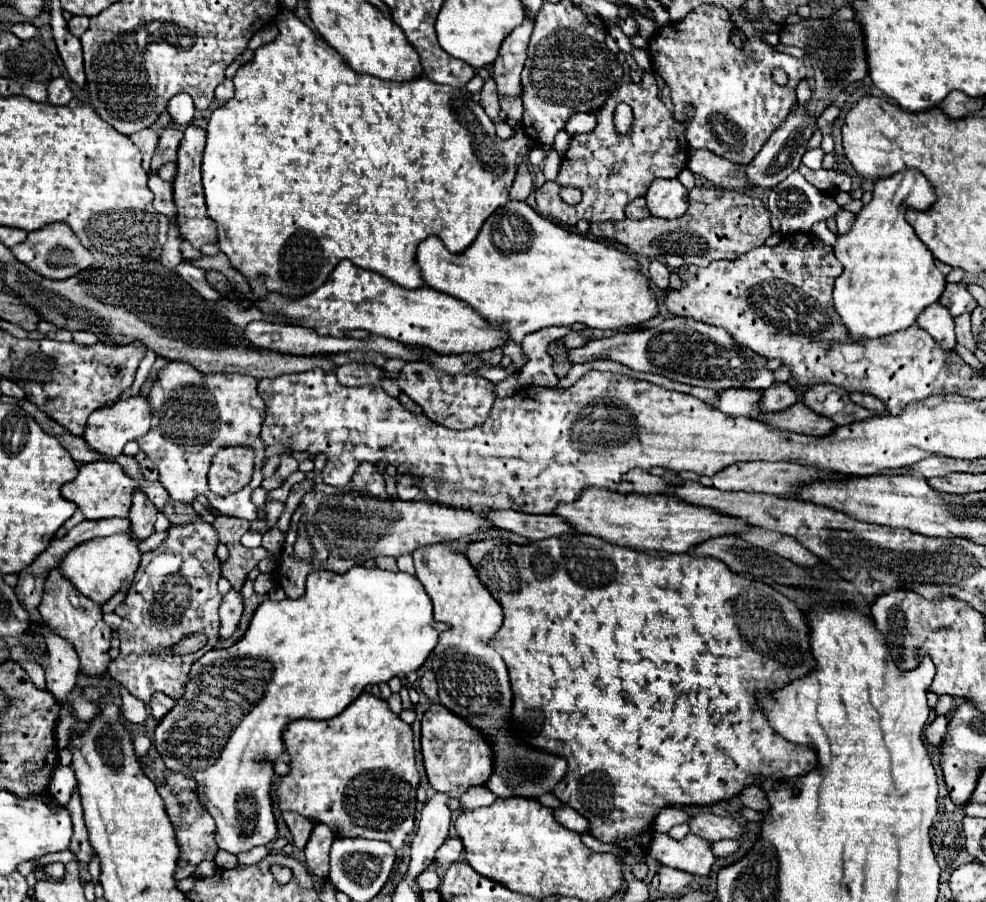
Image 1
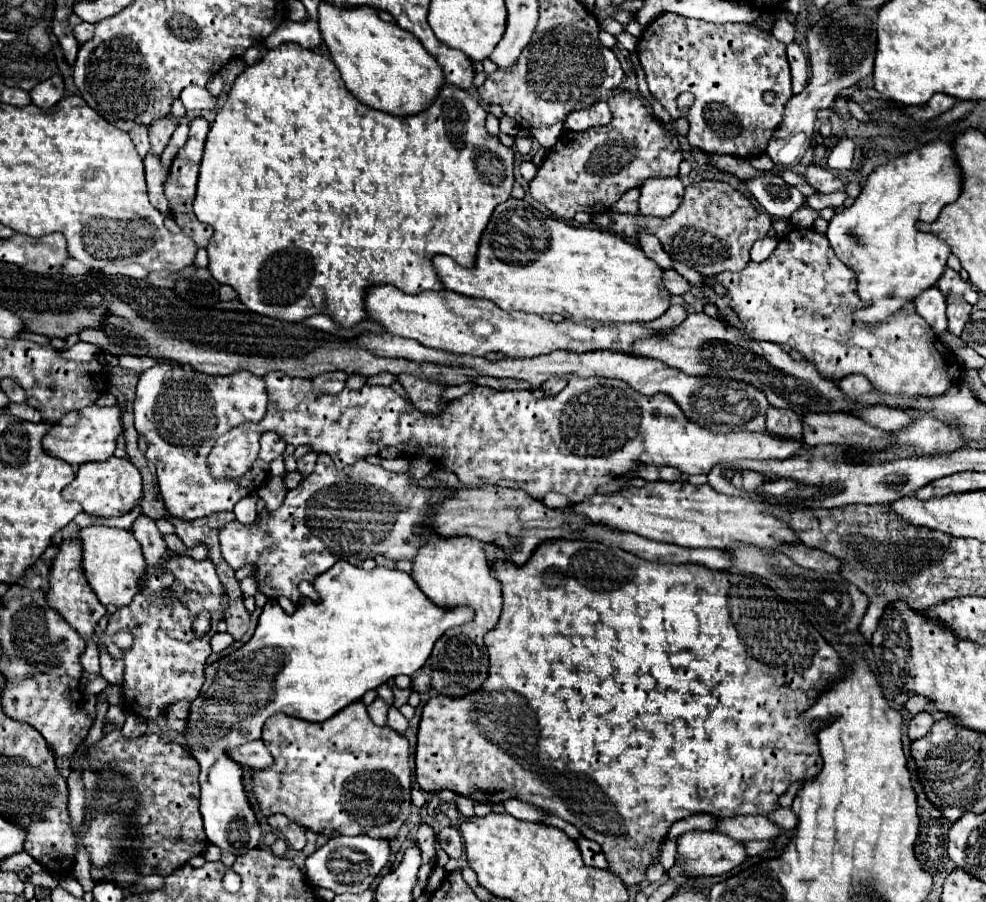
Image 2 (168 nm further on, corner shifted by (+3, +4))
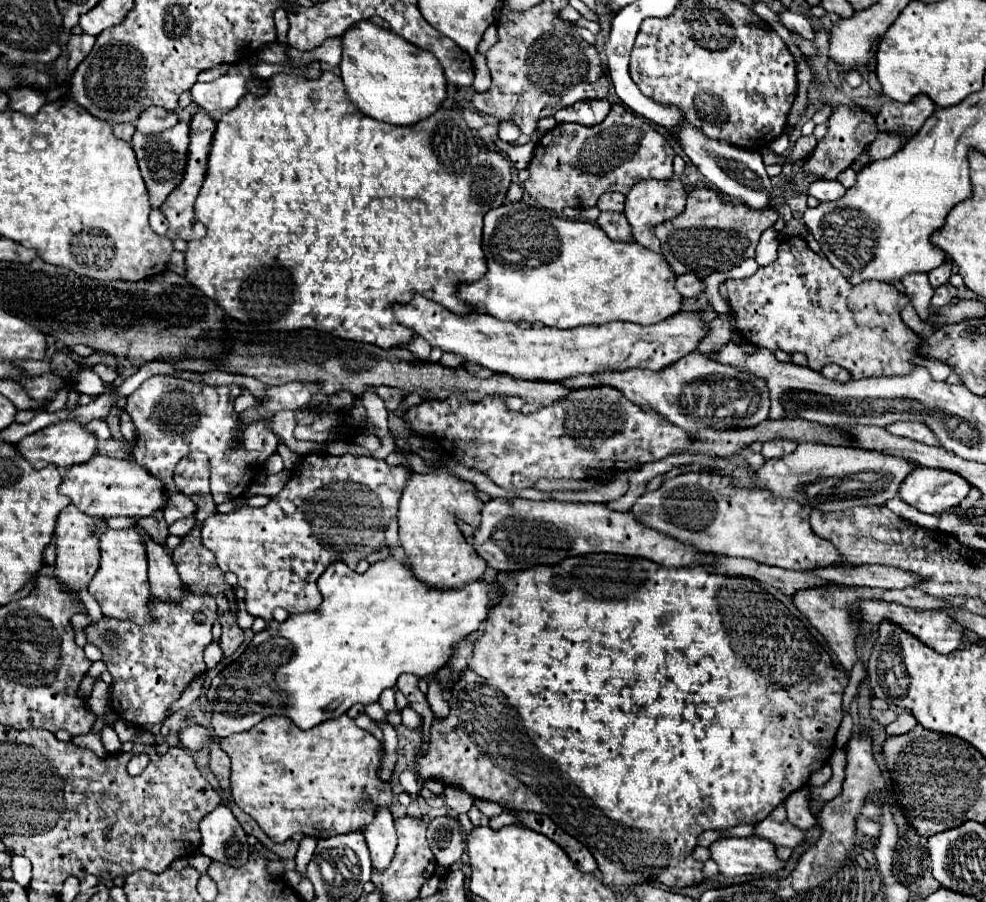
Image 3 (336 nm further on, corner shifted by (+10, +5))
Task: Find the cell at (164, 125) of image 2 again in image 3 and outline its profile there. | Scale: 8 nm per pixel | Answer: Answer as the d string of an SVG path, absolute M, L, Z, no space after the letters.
M147 107L145 113L141 113L141 117L137 119L137 129L141 129L141 133L161 133L165 129L171 129L177 121L179 119L175 111L167 111L161 107Z

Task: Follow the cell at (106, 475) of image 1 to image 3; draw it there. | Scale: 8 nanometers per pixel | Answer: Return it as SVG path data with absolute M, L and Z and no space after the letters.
M103 455L69 467L59 489L83 513L99 517L149 517L155 511L165 509L167 503L165 485L155 479L145 467L141 467L133 459L111 459Z

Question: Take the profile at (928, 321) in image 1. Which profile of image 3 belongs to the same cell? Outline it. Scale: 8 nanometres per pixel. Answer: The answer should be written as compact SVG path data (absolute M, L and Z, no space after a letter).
M909 273L901 279L901 283L907 289L907 297L917 309L917 315L921 319L929 317L929 301L933 297L933 287L929 285L929 279L925 273Z

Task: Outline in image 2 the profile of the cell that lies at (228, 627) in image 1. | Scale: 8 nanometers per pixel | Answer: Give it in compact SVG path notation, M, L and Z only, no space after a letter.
M214 634L212 636L212 650L220 652L220 650L228 648L232 642L234 642L234 638L230 634Z

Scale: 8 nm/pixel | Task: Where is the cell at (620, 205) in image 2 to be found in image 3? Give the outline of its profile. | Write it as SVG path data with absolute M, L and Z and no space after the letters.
M603 193L597 199L597 207L601 211L617 211L617 213L621 213L625 209L623 203L625 203L625 195L621 195L621 193Z

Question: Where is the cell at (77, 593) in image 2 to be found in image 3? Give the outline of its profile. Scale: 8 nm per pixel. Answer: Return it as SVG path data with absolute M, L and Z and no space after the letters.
M67 505L59 517L55 527L55 541L57 541L57 563L55 575L63 581L71 591L77 587L89 585L95 571L99 569L99 537L107 531L105 517L91 517L81 513L75 505Z

